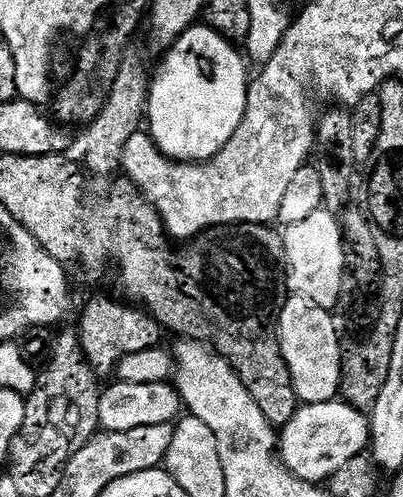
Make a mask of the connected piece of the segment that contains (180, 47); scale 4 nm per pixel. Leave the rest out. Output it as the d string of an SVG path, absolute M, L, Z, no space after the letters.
M209 25L190 27L171 44L167 55L154 72L151 84L151 96L147 99L146 122L149 134L155 140L156 147L169 159L180 163L201 163L214 157L237 133L237 125L241 125L241 117L247 104L247 84L249 74L243 64L244 56L232 40L225 38L220 31Z

